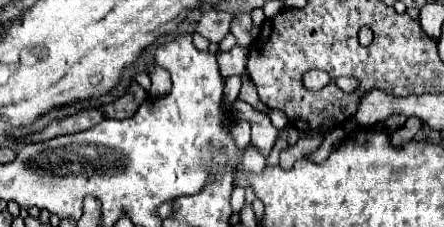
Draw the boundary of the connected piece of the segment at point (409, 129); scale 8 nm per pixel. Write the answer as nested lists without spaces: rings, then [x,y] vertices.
[[[408,118],[408,122],[400,128],[400,130],[394,130],[392,134],[390,134],[390,138],[392,138],[392,142],[398,146],[398,144],[402,144],[402,142],[408,142],[408,140],[412,140],[418,132],[420,132],[420,128],[424,126],[424,122],[420,120],[420,118]]]

